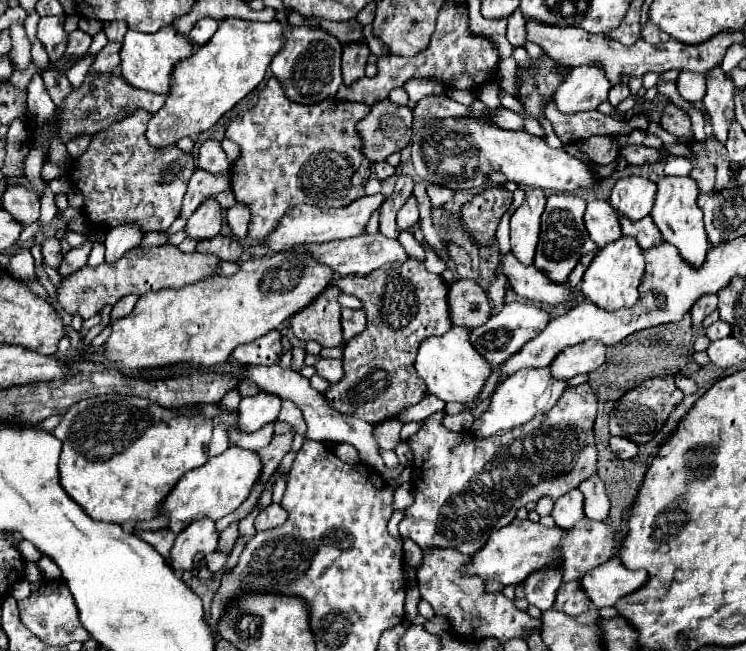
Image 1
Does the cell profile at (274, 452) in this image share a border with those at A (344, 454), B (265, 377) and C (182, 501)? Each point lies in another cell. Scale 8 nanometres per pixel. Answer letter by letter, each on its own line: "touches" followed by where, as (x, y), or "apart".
A: apart
B: touches (292, 442)
C: touches (262, 465)

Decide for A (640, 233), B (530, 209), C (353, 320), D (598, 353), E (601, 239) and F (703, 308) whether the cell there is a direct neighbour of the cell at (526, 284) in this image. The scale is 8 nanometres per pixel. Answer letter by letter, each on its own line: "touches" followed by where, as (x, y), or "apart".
A: apart
B: touches (519, 260)
C: apart
D: apart
E: apart
F: apart

